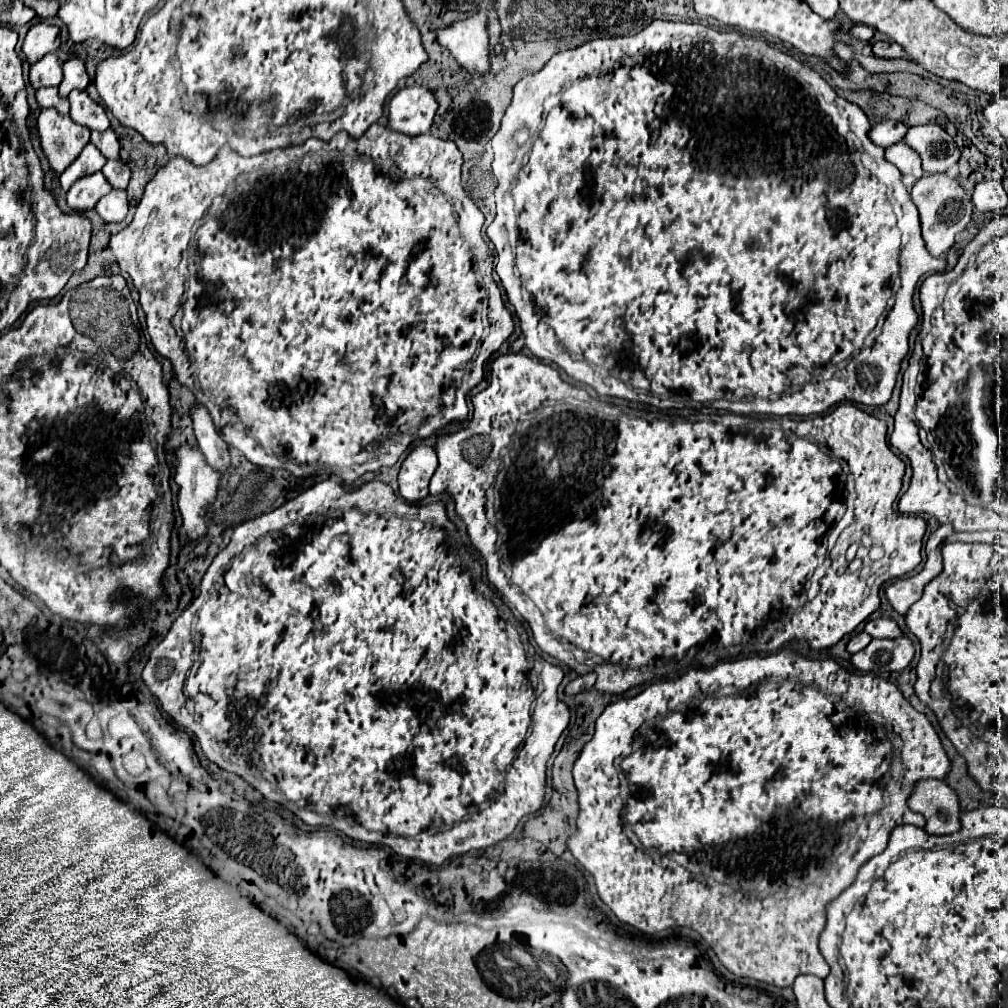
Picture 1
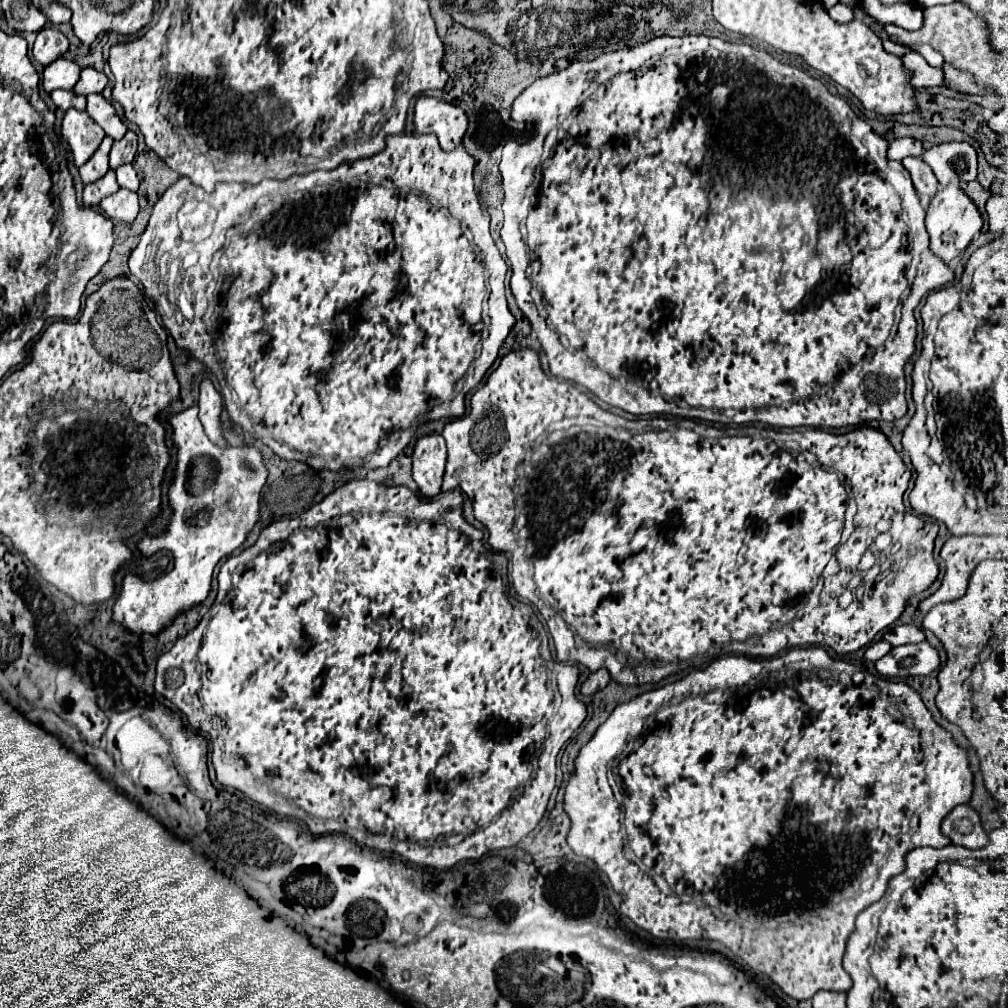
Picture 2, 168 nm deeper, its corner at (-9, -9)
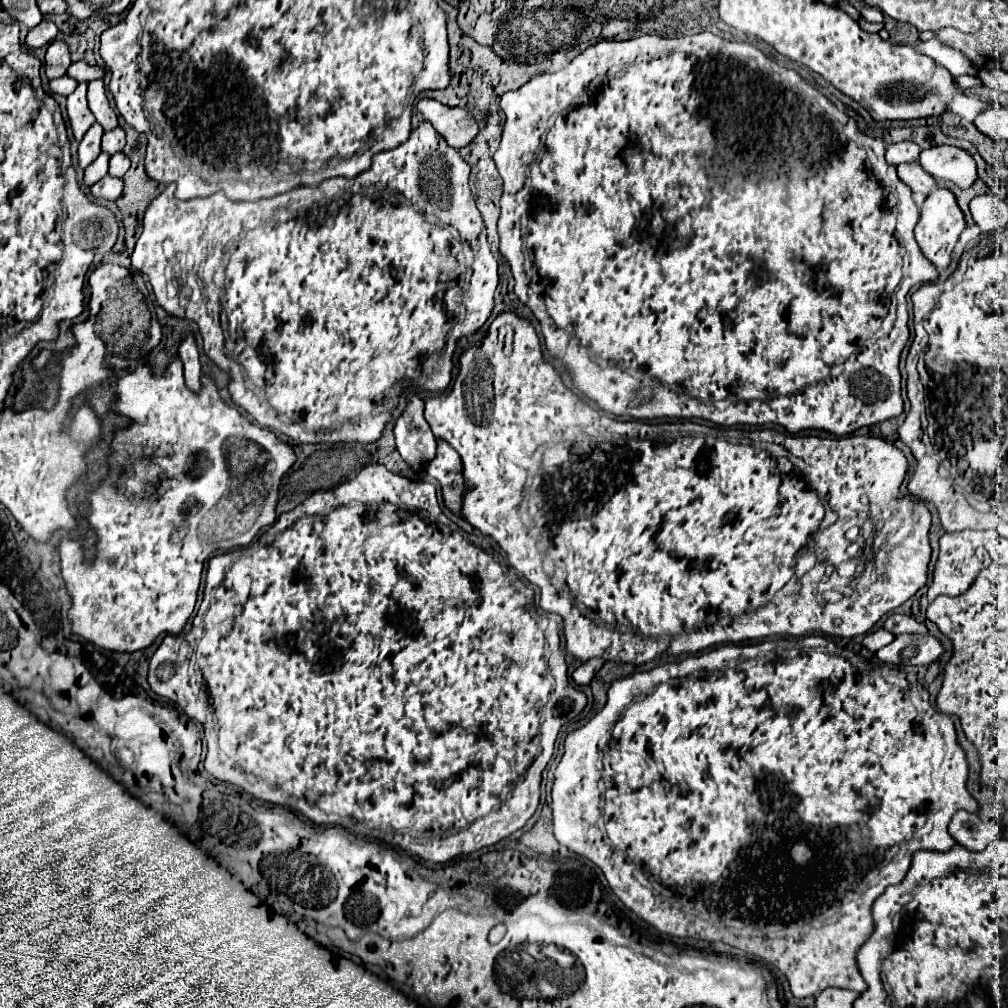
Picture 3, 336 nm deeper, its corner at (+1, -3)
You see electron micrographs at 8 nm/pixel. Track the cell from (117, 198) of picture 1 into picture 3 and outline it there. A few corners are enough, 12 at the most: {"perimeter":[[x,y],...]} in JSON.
{"perimeter":[[104,176],[90,188],[94,198],[116,200],[122,180]]}

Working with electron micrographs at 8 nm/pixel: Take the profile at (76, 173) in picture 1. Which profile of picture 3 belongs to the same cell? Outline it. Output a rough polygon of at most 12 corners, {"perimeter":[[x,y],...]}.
{"perimeter":[[100,124],[86,132],[78,146],[82,170],[98,158],[102,134]]}

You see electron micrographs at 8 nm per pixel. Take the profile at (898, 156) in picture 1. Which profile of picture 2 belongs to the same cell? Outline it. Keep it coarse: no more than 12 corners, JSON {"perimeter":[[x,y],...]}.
{"perimeter":[[904,158],[926,206],[938,192],[932,168],[922,158]]}

